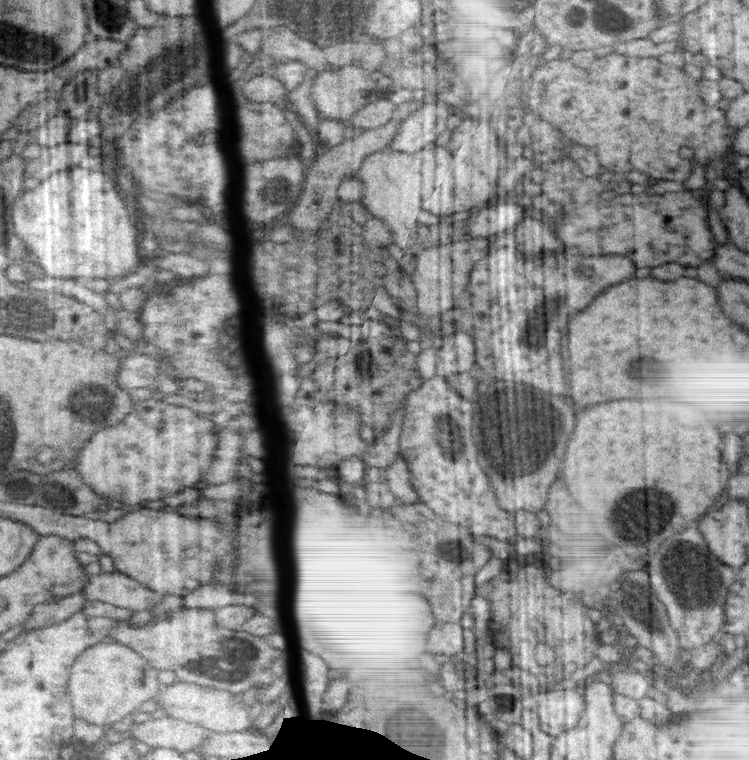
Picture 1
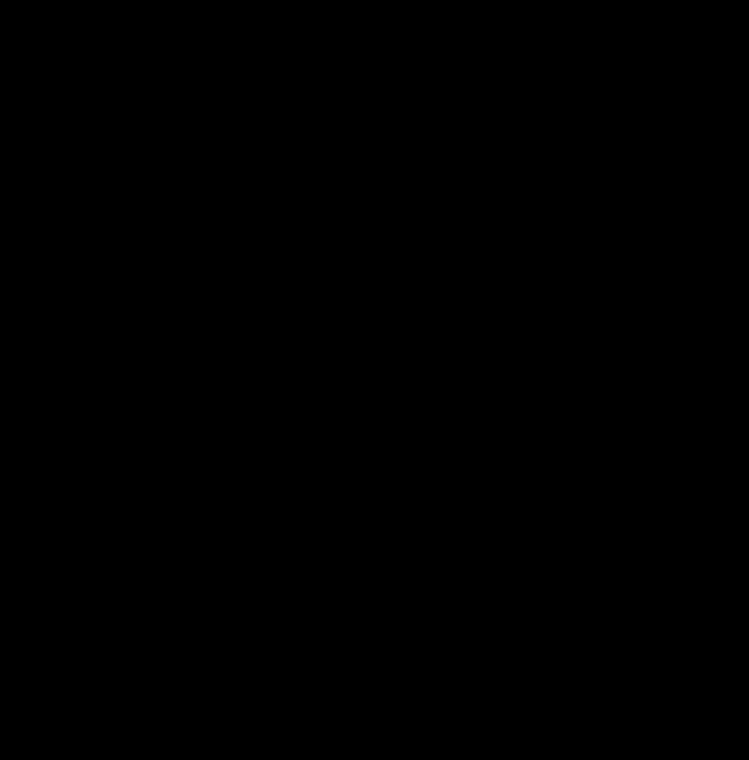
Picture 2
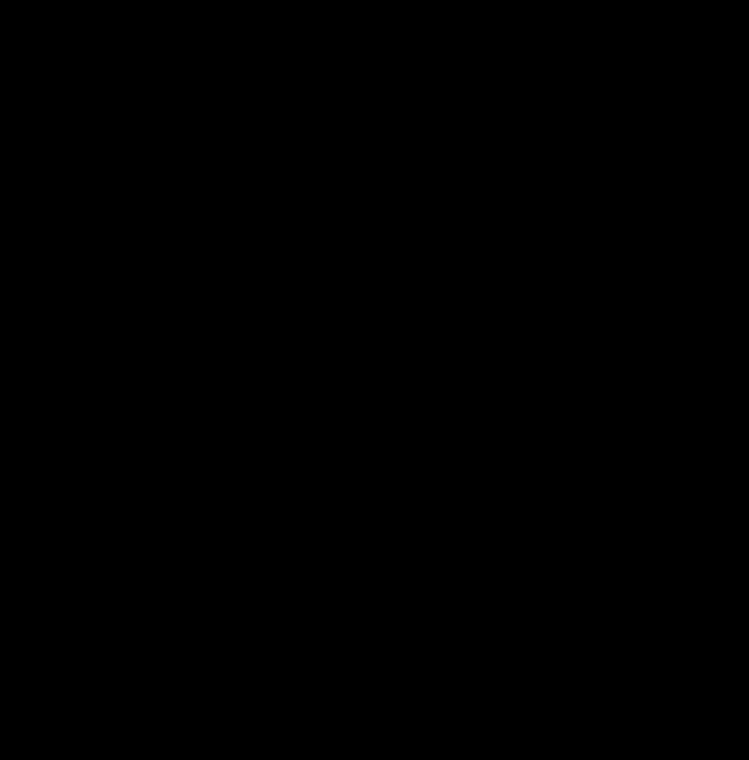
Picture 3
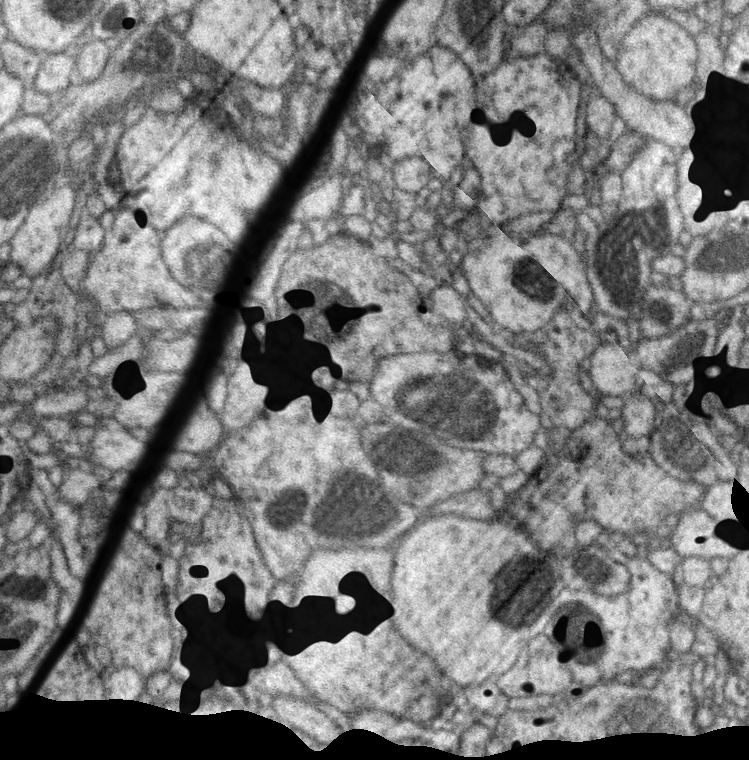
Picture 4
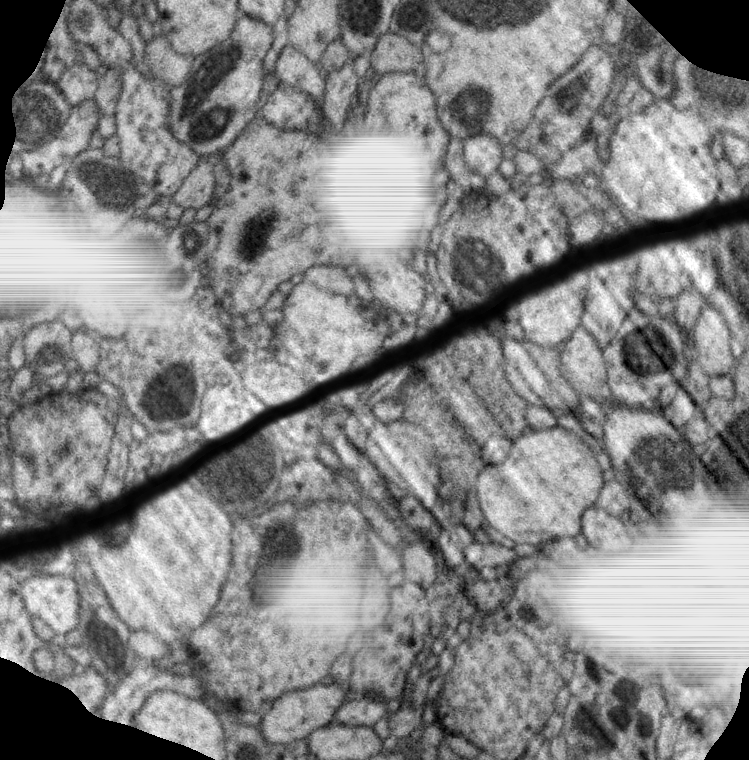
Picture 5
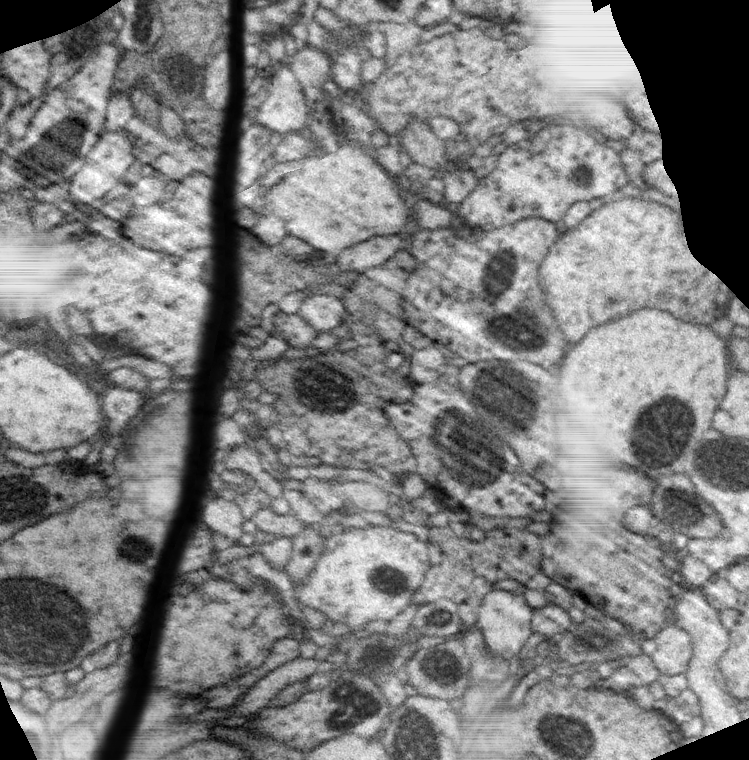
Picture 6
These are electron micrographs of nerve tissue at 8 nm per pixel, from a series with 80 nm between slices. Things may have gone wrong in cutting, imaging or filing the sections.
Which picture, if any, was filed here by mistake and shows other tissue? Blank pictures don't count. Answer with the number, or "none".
none

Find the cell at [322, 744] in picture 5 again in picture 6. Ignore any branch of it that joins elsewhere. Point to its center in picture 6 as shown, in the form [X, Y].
[607, 113]

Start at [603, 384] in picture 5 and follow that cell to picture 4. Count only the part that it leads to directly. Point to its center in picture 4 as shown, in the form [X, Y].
[207, 264]

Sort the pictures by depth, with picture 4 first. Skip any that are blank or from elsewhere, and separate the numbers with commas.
4, 6, 1, 5

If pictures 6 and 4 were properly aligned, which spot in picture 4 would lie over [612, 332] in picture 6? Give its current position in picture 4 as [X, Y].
[407, 587]

